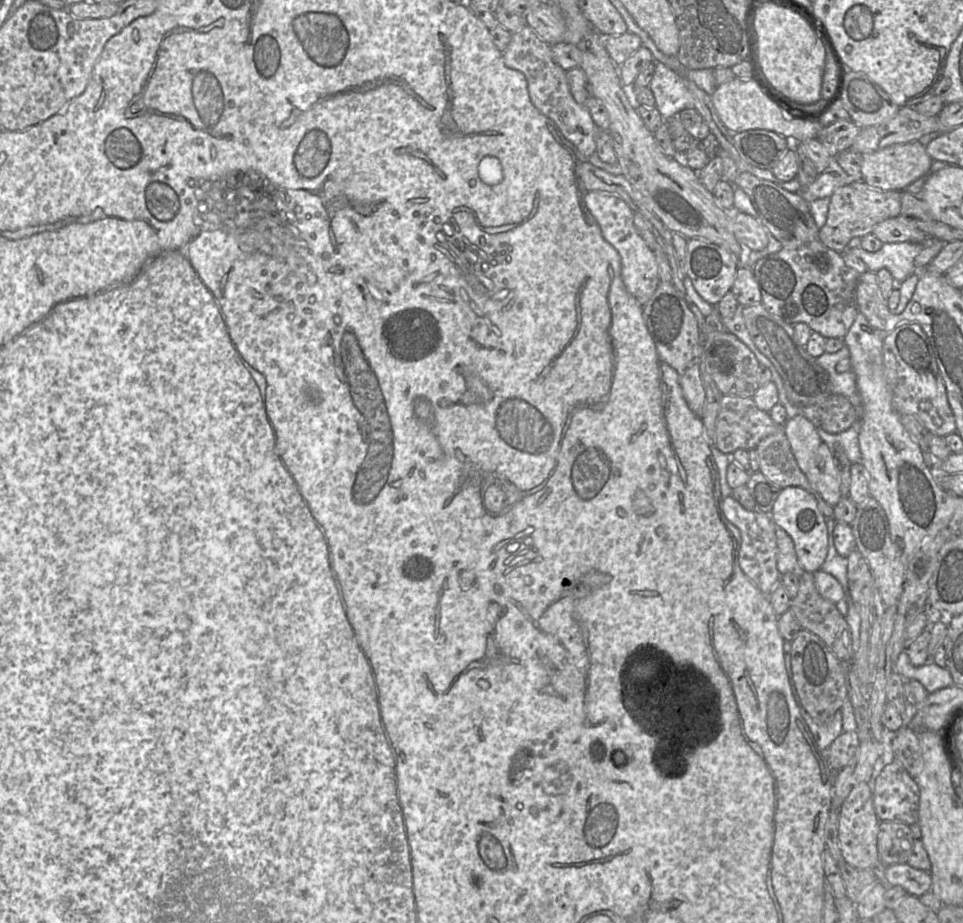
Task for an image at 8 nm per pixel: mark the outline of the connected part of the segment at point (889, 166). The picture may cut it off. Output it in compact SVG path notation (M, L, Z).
M919 140L906 144L886 147L873 153L862 155L861 180L867 185L884 191L903 191L911 183L929 173L933 163L927 154L926 141Z

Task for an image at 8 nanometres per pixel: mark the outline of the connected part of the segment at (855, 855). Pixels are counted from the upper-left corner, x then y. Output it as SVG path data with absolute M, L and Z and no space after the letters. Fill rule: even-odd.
M872 780L856 785L842 803L838 818L841 854L848 865L859 869L873 869L879 865L877 835L880 823L873 803Z

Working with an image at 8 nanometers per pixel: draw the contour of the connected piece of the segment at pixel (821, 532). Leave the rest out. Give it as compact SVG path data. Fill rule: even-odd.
M788 486L782 488L770 515L778 528L782 529L793 541L800 566L805 572L817 572L824 563L830 542L829 521L820 509L815 492L803 488Z

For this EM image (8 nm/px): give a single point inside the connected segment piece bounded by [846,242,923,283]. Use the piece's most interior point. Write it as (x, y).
(898, 258)

